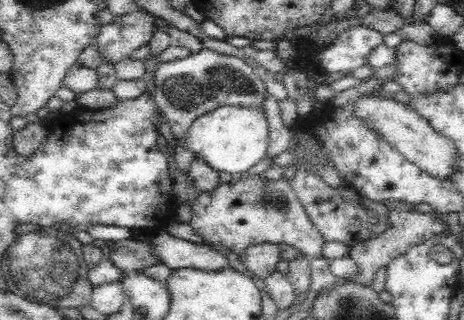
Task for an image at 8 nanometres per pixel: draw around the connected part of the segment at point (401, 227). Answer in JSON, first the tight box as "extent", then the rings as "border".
{"extent":[348,199,446,288],"border":[[[390,199],[386,203],[386,207],[389,210],[390,227],[384,233],[378,235],[376,239],[368,241],[368,247],[365,248],[361,244],[354,245],[348,254],[358,268],[358,275],[353,277],[352,281],[360,284],[360,286],[366,286],[366,288],[373,284],[376,273],[380,268],[387,267],[407,248],[414,247],[414,244],[422,243],[422,240],[430,239],[430,236],[437,236],[438,232],[441,232],[443,227],[446,226],[443,221],[434,217],[433,213],[416,211],[411,203],[394,202],[393,199]]]}

